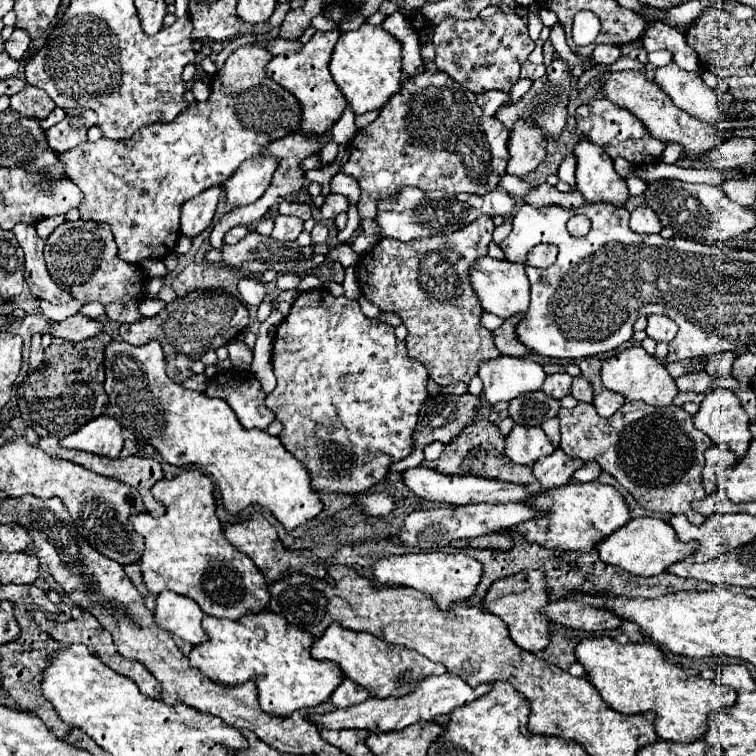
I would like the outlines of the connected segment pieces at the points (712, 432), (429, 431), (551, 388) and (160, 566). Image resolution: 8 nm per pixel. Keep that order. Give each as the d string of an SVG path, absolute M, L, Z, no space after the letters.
M711 390L701 402L701 410L693 416L693 422L697 430L707 434L715 444L727 446L737 458L745 456L751 442L749 416L731 390Z
M463 394L463 396L437 396L433 400L427 400L423 408L419 410L419 422L417 422L417 432L415 432L415 450L411 456L407 456L401 462L393 462L390 466L391 472L403 472L407 468L415 468L423 462L423 448L431 442L443 442L449 444L459 436L459 432L469 426L469 422L475 420L477 408L481 408L481 398L473 394Z
M551 374L545 378L541 390L545 394L549 394L551 398L561 400L563 396L571 394L571 382L573 382L573 378L569 374Z
M185 468L173 480L159 480L153 486L153 496L165 504L165 508L167 508L165 516L161 516L161 518L153 518L151 514L131 516L131 522L137 530L137 534L141 534L145 538L145 552L141 556L139 566L141 566L143 580L145 580L149 592L161 594L165 590L171 590L175 594L189 596L201 606L201 610L207 616L215 616L215 618L239 620L245 614L263 612L269 604L267 580L261 574L261 570L257 570L257 566L253 566L253 560L249 556L235 550L227 542L227 538L221 536L221 522L215 514L217 500L215 500L213 482L199 470Z

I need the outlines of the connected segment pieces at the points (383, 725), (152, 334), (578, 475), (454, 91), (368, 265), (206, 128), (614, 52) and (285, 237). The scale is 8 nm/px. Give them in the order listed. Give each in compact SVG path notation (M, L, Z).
M446 672L441 676L433 676L433 678L425 678L417 684L417 688L403 696L403 698L367 698L365 702L357 704L357 706L349 706L345 710L331 710L325 714L305 714L315 726L321 728L329 728L329 730L345 730L345 728L363 728L369 732L393 732L393 730L403 730L415 722L427 722L427 720L435 720L437 716L443 714L451 714L455 708L465 706L477 698L481 698L483 694L487 694L491 690L491 684L479 684L475 688L471 688L469 684L465 684L459 676Z
M227 294L227 298L177 298L169 302L157 316L143 318L141 322L133 324L121 324L119 336L121 340L143 346L145 342L159 342L165 360L167 360L167 376L175 382L183 382L191 376L189 366L195 360L201 360L201 356L207 350L217 350L219 346L225 346L229 340L239 336L249 322L247 308L233 296Z
M585 462L575 474L573 474L573 480L575 482L593 482L597 480L597 476L601 474L601 466L597 462Z
M423 72L413 78L413 84L411 78L407 78L401 90L381 108L377 120L357 132L349 144L349 160L343 164L341 172L353 176L361 186L359 216L375 218L377 202L393 196L401 186L443 190L449 194L469 192L479 196L491 192L497 188L499 178L507 168L507 140L509 130L497 118L483 116L471 90L465 90L459 82L453 82L453 78L449 78L445 72Z
M483 214L469 226L447 236L409 242L383 238L373 250L361 254L355 264L363 296L381 310L397 312L403 318L409 332L405 340L409 358L421 362L439 386L469 382L481 362L499 356L493 334L479 322L483 308L469 282L473 260L487 256L493 228L493 218Z
M259 44L241 46L229 56L221 72L211 80L211 96L207 102L191 104L173 122L143 126L129 140L115 142L109 138L99 138L97 142L83 142L81 146L61 154L61 162L65 162L65 176L85 194L79 206L81 218L111 226L121 260L139 264L147 258L163 260L165 256L173 254L173 248L179 240L181 206L189 198L195 198L207 188L225 182L241 162L261 154L261 148L265 148L269 142L297 132L301 106L293 94L283 90L267 76L265 66L272 58L271 52Z
M597 46L591 58L595 62L599 62L599 64L613 64L619 56L621 56L621 48L619 46Z
M277 216L275 218L275 228L271 232L271 236L279 242L293 242L297 240L297 236L303 230L303 220L295 218L295 216Z

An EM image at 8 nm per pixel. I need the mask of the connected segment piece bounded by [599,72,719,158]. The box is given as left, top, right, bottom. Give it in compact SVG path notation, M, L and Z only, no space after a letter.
M609 72L609 74L603 74L599 90L613 104L633 112L655 138L659 138L663 142L677 142L677 144L685 146L685 156L689 156L689 158L697 158L719 144L719 136L715 132L711 132L711 130L699 132L699 122L693 116L679 110L671 102L671 98L655 82L649 82L645 78L643 72L621 72L621 74Z

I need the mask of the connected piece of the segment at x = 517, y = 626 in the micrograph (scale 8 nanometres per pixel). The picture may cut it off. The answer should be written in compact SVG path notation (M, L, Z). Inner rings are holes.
M523 570L515 576L497 580L487 592L487 598L483 604L489 612L499 616L507 624L509 634L519 648L537 654L547 648L549 638L551 638L551 622L543 614L543 608L549 604L547 590L549 588L547 588L545 576L541 576L541 570Z

